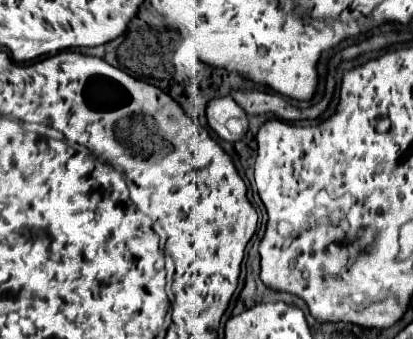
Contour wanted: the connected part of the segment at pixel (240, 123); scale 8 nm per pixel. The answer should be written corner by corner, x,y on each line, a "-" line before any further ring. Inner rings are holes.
231,95
213,99
207,105
207,123
221,139
229,143
237,143
249,131
247,113
235,103

